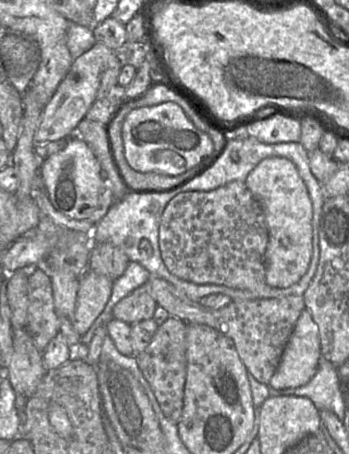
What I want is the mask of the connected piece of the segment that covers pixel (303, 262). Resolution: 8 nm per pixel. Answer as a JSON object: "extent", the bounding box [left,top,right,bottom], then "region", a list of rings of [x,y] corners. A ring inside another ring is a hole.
{"extent":[245,157,312,288],"region":[[[285,157],[261,160],[248,174],[245,184],[260,202],[268,229],[265,252],[265,282],[287,288],[306,273],[312,255],[312,202],[295,164]]]}

